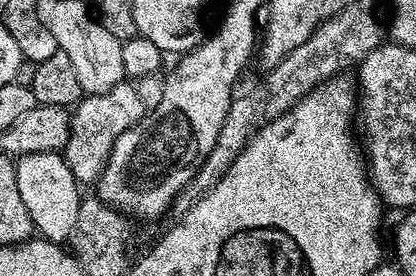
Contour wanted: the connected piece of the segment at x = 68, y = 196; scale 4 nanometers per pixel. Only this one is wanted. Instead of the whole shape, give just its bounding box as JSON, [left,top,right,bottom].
[16,151,83,243]

